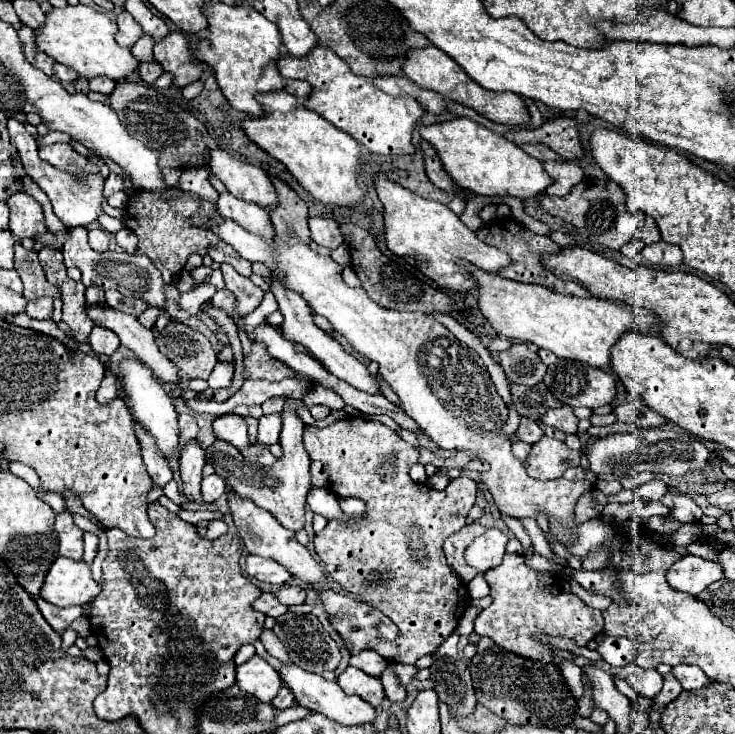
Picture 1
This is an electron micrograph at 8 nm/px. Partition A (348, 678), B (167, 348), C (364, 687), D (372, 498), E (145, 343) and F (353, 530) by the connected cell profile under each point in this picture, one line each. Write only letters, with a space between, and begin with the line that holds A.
A C
B
D F
E

